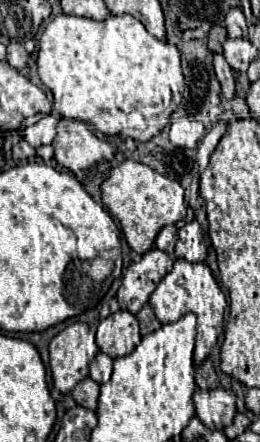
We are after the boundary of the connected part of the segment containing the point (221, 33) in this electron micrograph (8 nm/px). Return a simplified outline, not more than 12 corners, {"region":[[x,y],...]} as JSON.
{"region":[[213,26],[209,32],[209,50],[221,52],[227,40],[223,26]]}

